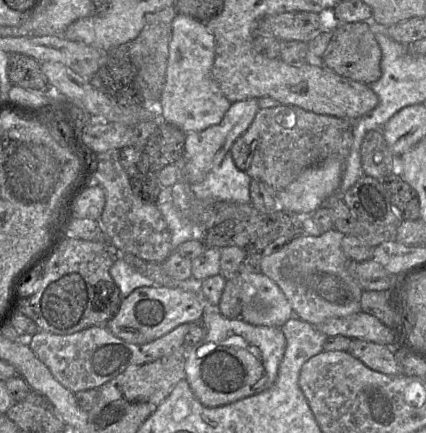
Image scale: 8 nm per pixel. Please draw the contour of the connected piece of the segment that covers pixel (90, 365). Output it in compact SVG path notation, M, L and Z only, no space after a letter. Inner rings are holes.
M185 323L146 344L132 344L115 336L106 326L93 326L79 332L58 335L39 330L27 340L35 355L48 367L55 379L73 393L99 389L126 370L154 362L174 352L182 352L184 339L196 323Z

